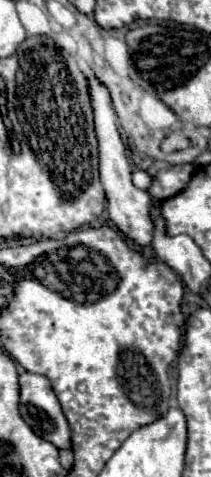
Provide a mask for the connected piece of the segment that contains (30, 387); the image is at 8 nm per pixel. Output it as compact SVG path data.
M30 372L20 374L20 416L40 438L48 440L56 448L70 448L70 426L46 376Z

